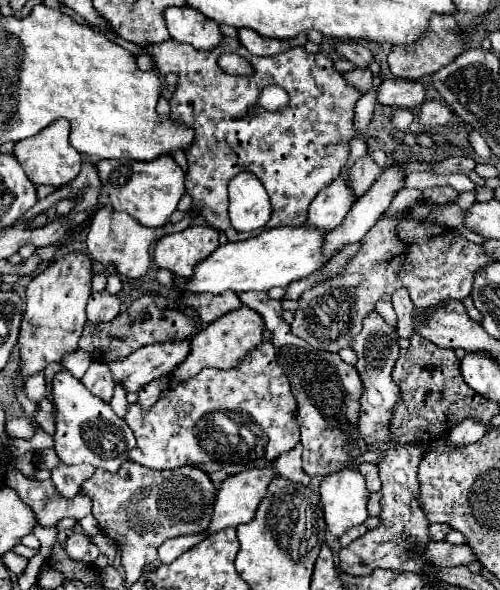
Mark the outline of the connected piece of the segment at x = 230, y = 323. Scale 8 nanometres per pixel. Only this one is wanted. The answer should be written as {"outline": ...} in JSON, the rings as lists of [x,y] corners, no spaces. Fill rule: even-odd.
{"outline":[[[241,307],[233,313],[227,313],[225,317],[217,319],[215,323],[203,327],[201,333],[193,337],[191,353],[187,355],[187,359],[167,375],[169,377],[169,387],[173,383],[187,381],[187,377],[197,375],[201,369],[207,369],[207,367],[231,369],[235,365],[239,365],[239,361],[243,361],[243,357],[247,357],[247,353],[251,353],[251,349],[255,349],[261,343],[261,331],[263,329],[265,329],[263,319],[259,317],[259,313],[255,313],[249,307]]]}

